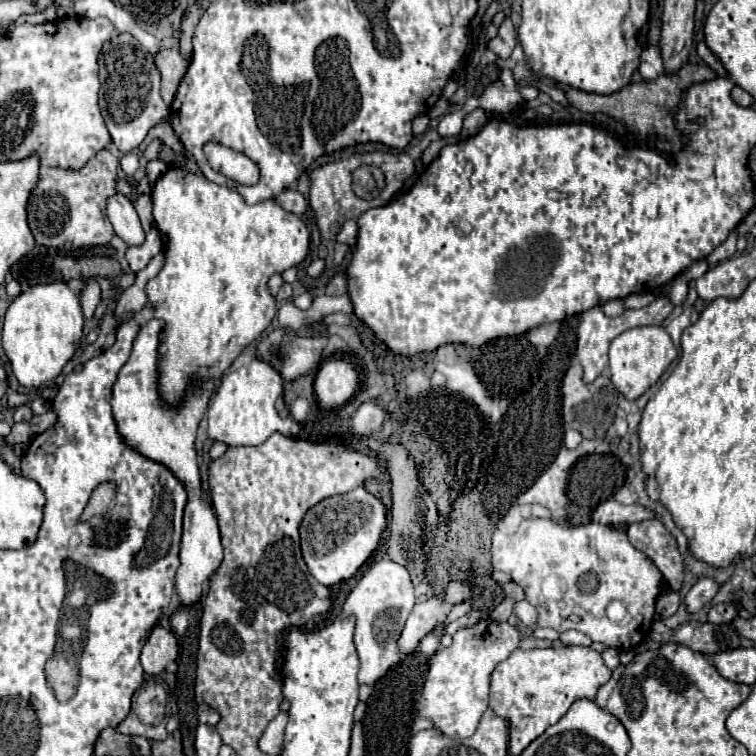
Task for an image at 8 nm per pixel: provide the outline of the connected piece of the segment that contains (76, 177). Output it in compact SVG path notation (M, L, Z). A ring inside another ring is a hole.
M103 149L81 169L41 167L39 183L27 203L29 227L35 241L55 249L79 249L107 245L113 237L113 227L105 215L105 199L113 193L117 183L117 155Z

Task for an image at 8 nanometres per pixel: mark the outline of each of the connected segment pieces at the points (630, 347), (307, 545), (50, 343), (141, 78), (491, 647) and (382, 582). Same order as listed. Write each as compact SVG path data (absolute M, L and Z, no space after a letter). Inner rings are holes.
M635 327L613 339L609 349L609 371L613 385L625 399L639 399L651 385L659 381L665 369L675 361L677 349L665 327Z
M365 487L327 497L309 509L303 517L303 523L299 525L303 561L319 583L333 587L339 581L351 579L353 573L369 559L381 541L385 525L385 507L377 497L367 493Z
M55 281L35 285L11 301L1 329L1 343L17 381L25 387L41 387L43 397L53 399L55 389L45 385L51 385L51 381L61 373L65 363L79 349L81 335L83 313L79 295L71 291L65 281Z
M119 33L115 35L115 39L103 45L103 51L99 55L99 79L99 109L105 125L115 147L121 153L129 153L137 149L137 145L145 139L147 131L153 125L169 115L169 107L163 103L159 93L161 75L155 67L153 55L131 33Z
M479 621L453 635L451 647L437 651L429 659L425 683L415 699L415 713L431 719L433 725L451 739L467 739L475 733L481 715L489 705L487 677L519 647L519 631L509 623ZM487 625L487 627L483 627Z
M379 559L375 565L369 567L369 571L359 579L355 589L349 593L345 605L343 605L343 615L355 615L357 625L355 625L355 645L361 661L359 669L359 683L361 685L375 685L385 673L399 663L399 647L397 639L403 631L405 619L411 613L415 605L413 597L415 587L411 585L409 573L405 567L389 561L389 559Z

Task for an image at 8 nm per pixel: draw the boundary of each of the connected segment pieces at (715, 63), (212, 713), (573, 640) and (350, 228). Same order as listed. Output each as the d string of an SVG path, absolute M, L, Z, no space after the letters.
M704 41L697 43L697 55L699 55L699 57L701 57L713 71L725 71L723 65L719 63L719 59L707 49L707 45L705 45Z
M207 705L197 707L197 717L199 717L199 723L207 723L207 725L217 725L219 721L219 713Z
M573 629L563 631L559 639L561 639L565 645L581 645L581 647L591 647L591 643L593 643L585 633L581 633L581 631L573 631Z
M349 219L347 223L343 223L343 227L341 227L339 235L337 235L337 241L345 243L349 247L355 245L355 241L357 241L357 219Z

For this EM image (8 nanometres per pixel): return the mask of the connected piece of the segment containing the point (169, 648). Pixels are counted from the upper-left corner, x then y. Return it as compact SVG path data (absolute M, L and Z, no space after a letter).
M155 627L143 645L141 651L141 665L145 673L157 675L165 669L169 661L177 659L177 639L169 629Z

